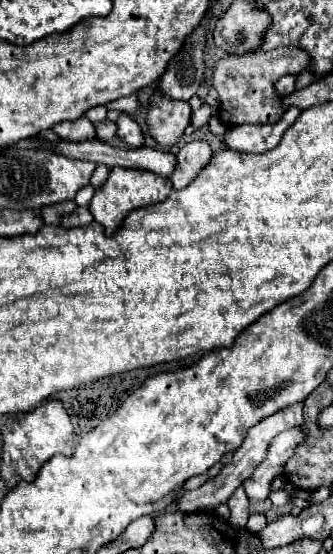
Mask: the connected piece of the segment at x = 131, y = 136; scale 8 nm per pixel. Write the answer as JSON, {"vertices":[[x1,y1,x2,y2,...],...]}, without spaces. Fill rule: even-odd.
{"vertices":[[120,113,118,121,116,121,116,127,118,127,118,137,124,139,130,147,142,147,144,145,142,129,128,113]]}

